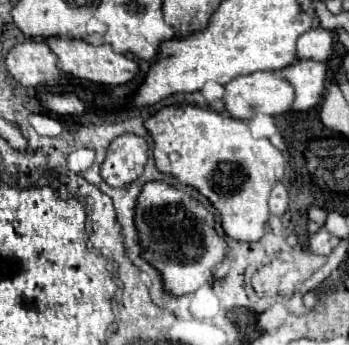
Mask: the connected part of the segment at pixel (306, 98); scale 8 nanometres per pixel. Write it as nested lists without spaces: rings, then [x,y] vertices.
[[[302,59],[296,65],[290,65],[276,73],[292,81],[296,89],[294,111],[307,111],[312,109],[324,95],[328,85],[328,65],[312,59]]]

